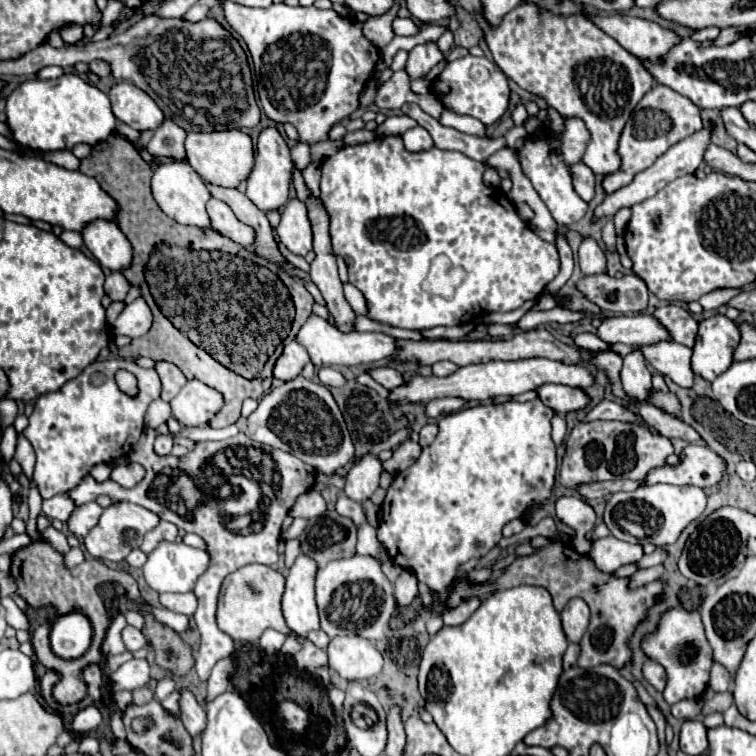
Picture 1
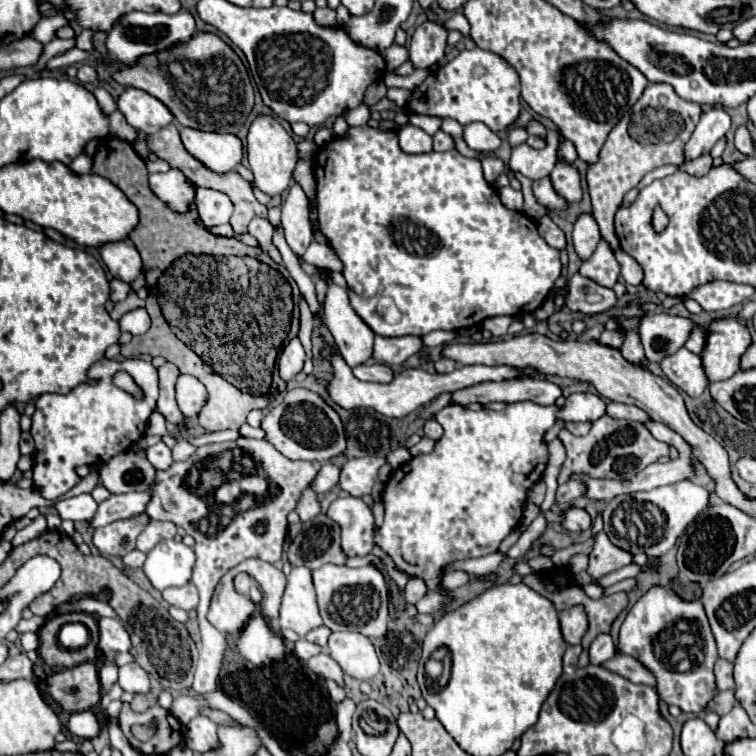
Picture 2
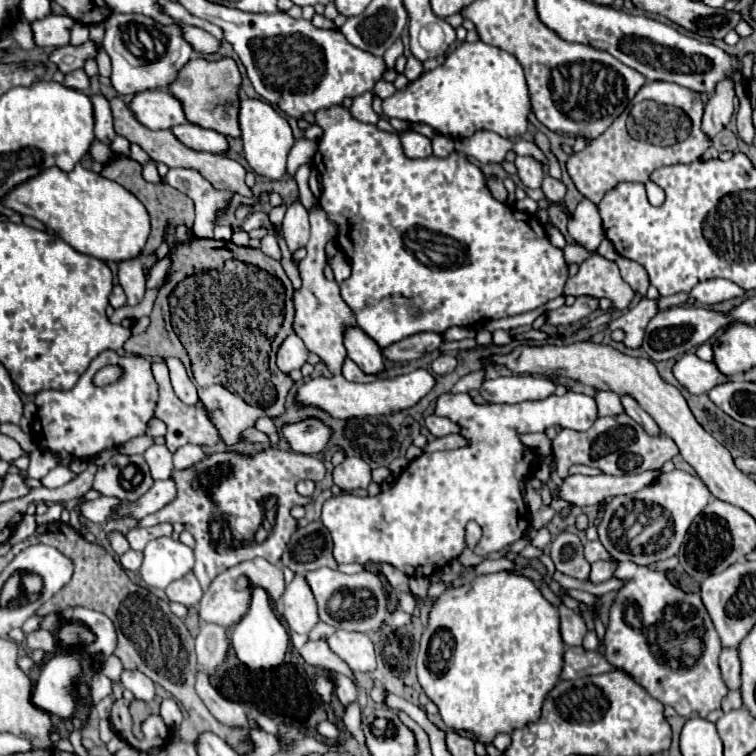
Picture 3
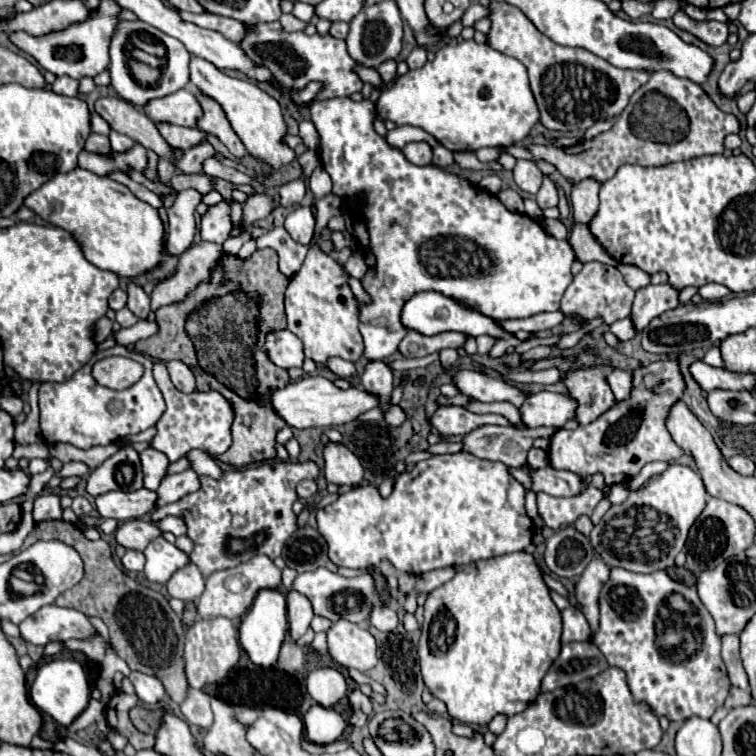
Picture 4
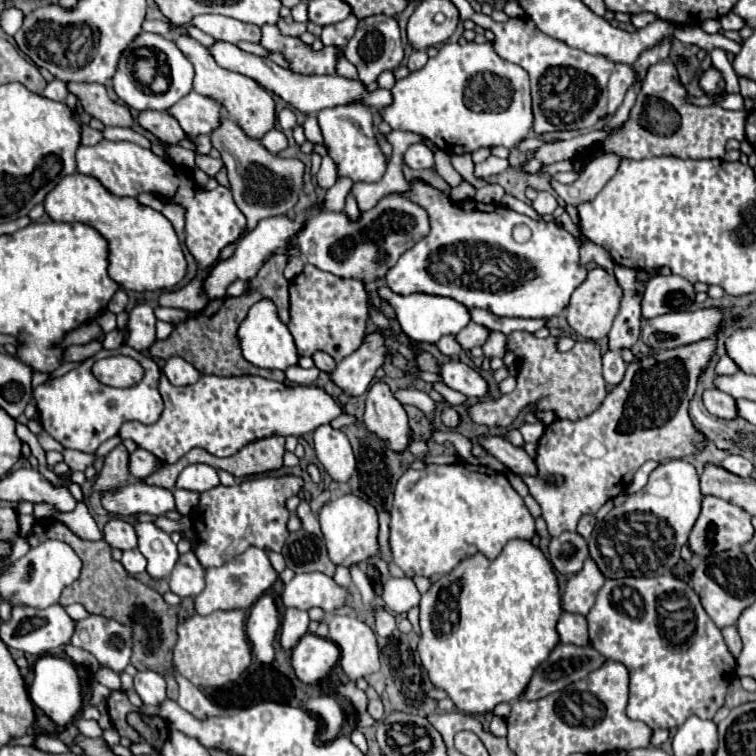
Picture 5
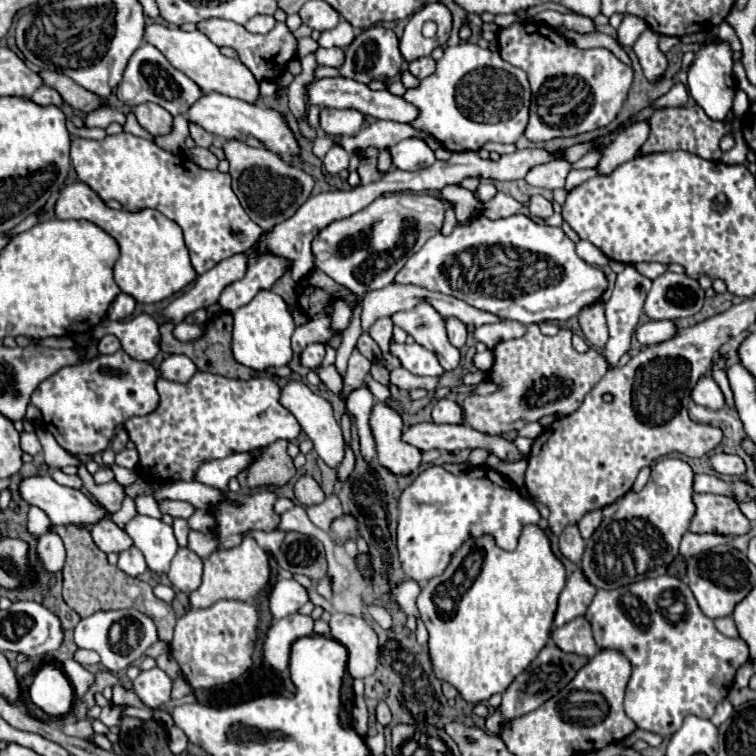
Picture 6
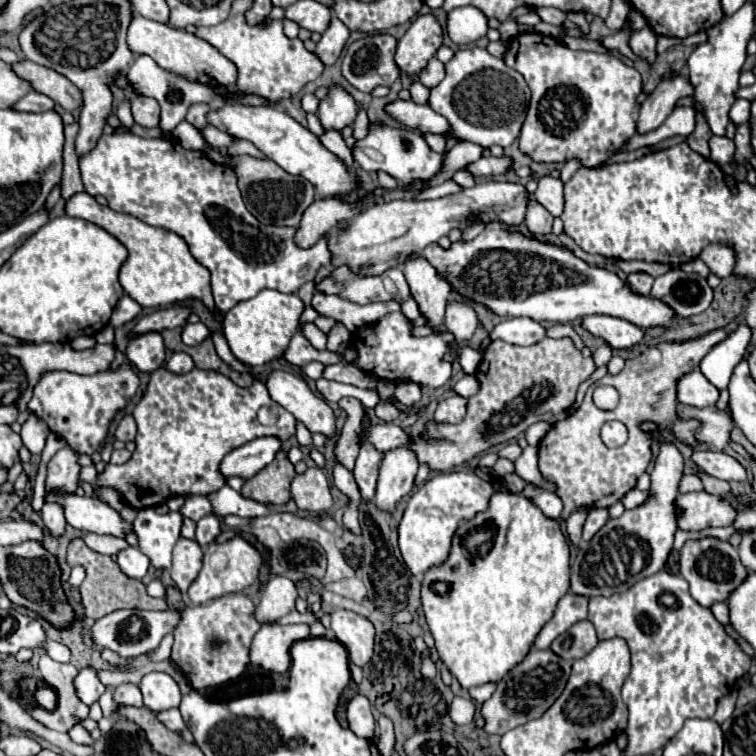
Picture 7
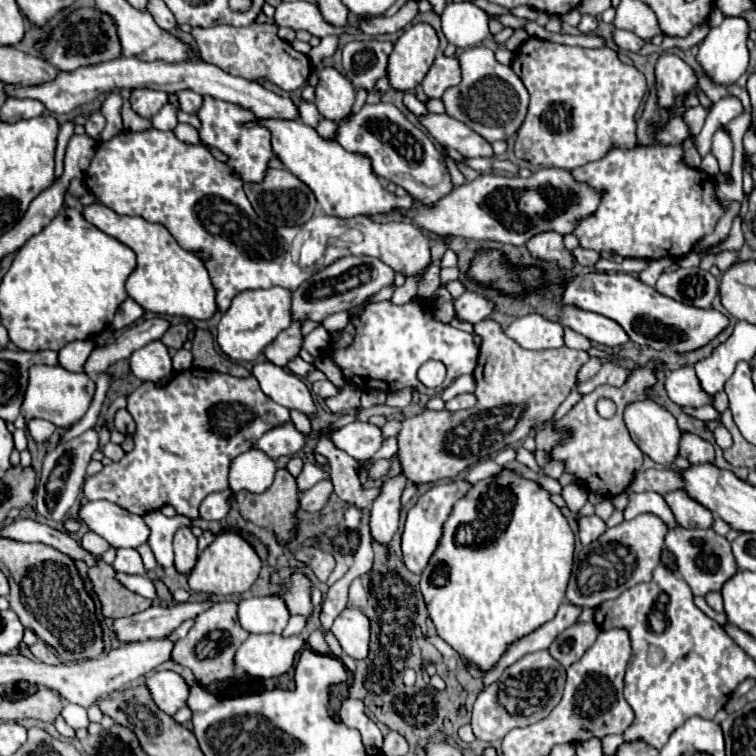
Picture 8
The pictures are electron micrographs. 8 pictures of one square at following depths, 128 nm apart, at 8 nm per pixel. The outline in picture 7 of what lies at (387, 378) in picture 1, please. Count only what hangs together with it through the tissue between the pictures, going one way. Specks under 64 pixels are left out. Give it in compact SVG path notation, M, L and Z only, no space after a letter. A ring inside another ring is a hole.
M294 334L292 336L292 340L290 340L290 346L288 346L288 350L284 352L284 358L290 362L290 364L294 364L294 366L298 366L298 368L304 368L308 362L312 362L312 360L318 360L318 362L322 362L324 366L330 366L330 364L336 364L336 362L340 362L340 356L338 354L332 354L332 352L328 352L328 350L316 350L302 334Z

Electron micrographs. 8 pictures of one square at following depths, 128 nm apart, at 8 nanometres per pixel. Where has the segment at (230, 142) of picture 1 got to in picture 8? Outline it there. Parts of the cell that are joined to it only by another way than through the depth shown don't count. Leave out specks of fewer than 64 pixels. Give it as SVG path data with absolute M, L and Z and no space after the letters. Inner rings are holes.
M132 90L130 106L132 110L142 118L152 118L162 106L164 100L168 100L166 92L154 92L154 90Z

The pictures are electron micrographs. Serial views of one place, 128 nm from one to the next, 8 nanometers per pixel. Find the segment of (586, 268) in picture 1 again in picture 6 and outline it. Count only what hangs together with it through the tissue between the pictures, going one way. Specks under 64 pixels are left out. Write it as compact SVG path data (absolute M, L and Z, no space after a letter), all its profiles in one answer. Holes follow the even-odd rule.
M646 120L640 122L640 124L634 124L632 128L628 128L628 132L620 132L610 144L606 144L602 148L600 162L596 164L598 174L608 176L620 164L632 160L646 138L648 138L648 122ZM553 160L552 164L542 164L532 168L532 172L528 172L526 176L526 182L546 190L558 190L558 188L564 188L571 168L572 164L565 160Z

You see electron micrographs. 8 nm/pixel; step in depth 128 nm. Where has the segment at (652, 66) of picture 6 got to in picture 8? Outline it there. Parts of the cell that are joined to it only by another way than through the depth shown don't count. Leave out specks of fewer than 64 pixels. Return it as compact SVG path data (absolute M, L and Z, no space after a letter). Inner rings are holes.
M614 30L614 42L628 52L638 52L644 46L644 40L628 30Z

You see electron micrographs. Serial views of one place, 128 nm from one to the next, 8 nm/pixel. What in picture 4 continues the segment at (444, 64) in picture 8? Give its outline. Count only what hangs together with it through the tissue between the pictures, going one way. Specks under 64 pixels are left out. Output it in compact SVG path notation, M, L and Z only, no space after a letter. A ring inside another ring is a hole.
M414 48L410 52L410 56L406 58L406 64L410 70L416 70L416 68L422 68L426 64L426 50L424 48Z

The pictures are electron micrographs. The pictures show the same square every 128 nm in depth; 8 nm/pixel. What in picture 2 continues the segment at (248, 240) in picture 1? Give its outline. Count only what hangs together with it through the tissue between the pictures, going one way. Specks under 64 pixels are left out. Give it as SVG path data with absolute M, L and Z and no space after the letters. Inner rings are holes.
M196 188L196 206L206 226L226 224L232 216L232 202L228 200L228 196L216 190ZM254 218L252 224L248 226L248 234L252 234L256 240L258 240L258 248L268 254L276 264L282 264L282 256L278 252L278 248L272 244L272 234L274 234L274 228L270 226L268 220L260 220L260 218Z

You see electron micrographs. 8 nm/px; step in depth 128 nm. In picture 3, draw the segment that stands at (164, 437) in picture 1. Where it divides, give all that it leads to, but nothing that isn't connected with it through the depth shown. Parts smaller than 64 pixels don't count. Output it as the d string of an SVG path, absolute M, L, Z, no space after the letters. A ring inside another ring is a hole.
M150 446L144 452L144 460L150 466L154 480L168 480L172 474L172 452L166 446Z

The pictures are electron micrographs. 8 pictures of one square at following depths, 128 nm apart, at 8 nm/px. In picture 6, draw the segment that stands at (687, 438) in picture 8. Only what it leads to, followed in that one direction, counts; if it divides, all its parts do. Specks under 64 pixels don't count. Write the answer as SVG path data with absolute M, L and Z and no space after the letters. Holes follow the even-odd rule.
M718 452L710 458L710 462L712 462L712 468L722 476L744 476L744 472L746 472L744 460L734 454Z

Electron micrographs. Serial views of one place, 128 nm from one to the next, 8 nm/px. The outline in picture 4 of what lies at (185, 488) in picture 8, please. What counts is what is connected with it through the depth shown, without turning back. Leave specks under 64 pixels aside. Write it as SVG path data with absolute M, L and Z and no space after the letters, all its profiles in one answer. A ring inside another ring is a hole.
M154 362L154 380L166 400L166 410L156 424L158 434L152 440L152 446L156 450L164 452L170 462L176 462L192 448L202 448L214 456L220 456L230 448L230 444L232 444L232 434L230 434L232 406L228 404L228 400L224 400L214 390L182 394L180 390L174 388L164 362ZM294 380L286 388L276 390L274 410L294 428L312 428L312 426L338 426L356 420L360 414L376 408L380 398L362 388L350 386L340 390L330 380Z

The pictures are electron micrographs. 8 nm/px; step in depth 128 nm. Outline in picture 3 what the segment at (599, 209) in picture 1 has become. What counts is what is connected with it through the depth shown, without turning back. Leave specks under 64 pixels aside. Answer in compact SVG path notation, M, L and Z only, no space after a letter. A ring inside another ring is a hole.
M722 80L716 86L714 96L708 100L702 116L702 132L708 138L714 138L720 130L724 130L732 118L732 98L734 98L734 82Z

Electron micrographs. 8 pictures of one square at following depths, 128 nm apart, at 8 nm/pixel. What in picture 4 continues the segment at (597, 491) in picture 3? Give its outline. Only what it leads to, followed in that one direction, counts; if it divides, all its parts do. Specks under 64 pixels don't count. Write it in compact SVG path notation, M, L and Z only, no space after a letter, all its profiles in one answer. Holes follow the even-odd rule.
M528 468L528 472L532 474L532 490L534 492L546 492L550 496L578 496L580 492L584 492L584 480L568 470L556 470L556 468L542 468L542 470L532 470Z

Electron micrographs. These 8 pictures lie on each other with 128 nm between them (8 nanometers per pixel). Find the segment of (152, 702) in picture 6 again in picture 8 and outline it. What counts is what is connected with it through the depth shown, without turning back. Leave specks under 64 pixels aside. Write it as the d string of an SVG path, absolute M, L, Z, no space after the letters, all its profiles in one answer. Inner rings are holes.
M158 670L152 676L146 678L146 688L150 690L150 696L154 700L154 704L166 712L166 714L174 714L178 708L186 706L186 698L188 698L188 686L186 682L170 670Z

